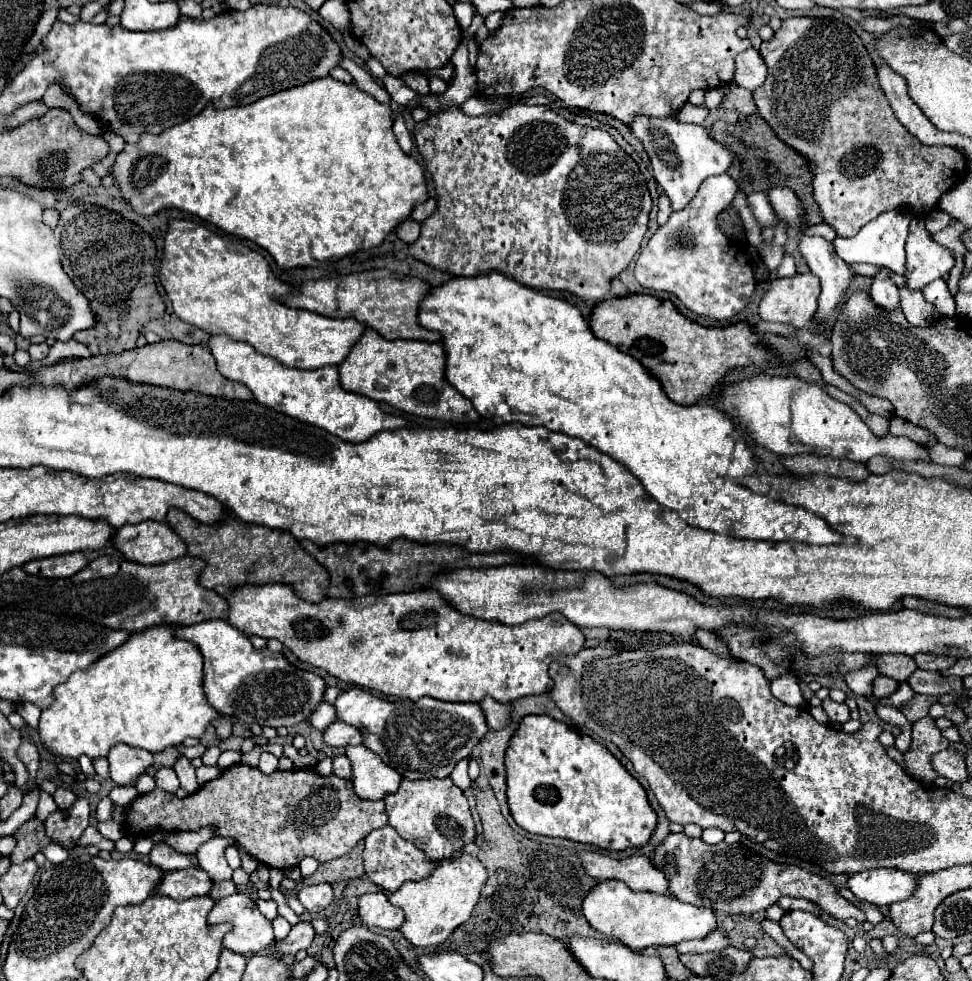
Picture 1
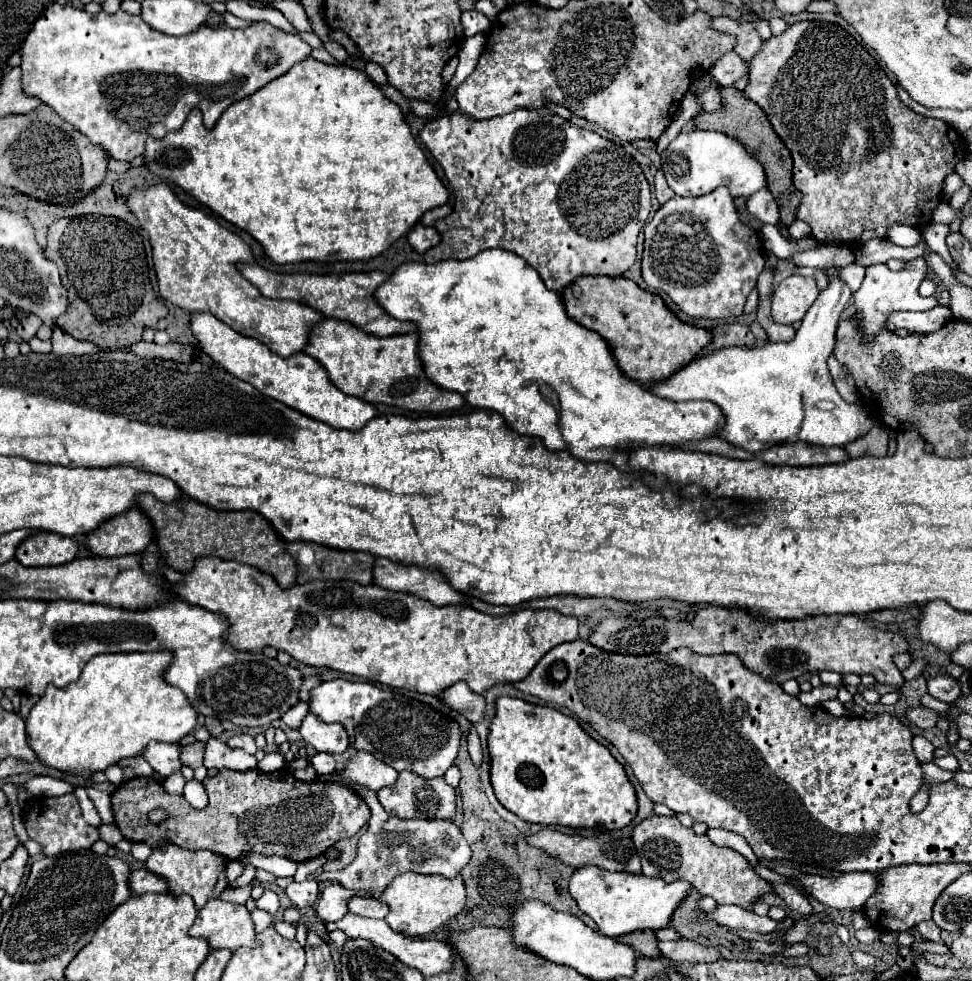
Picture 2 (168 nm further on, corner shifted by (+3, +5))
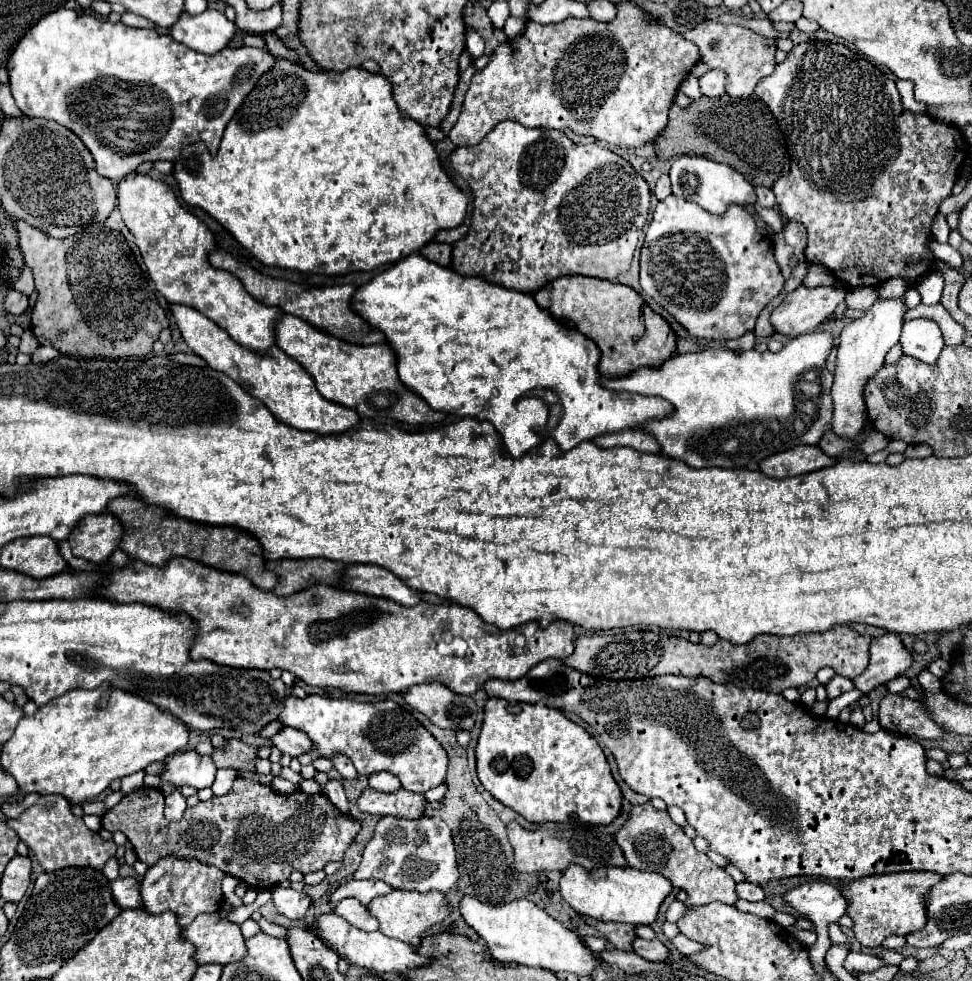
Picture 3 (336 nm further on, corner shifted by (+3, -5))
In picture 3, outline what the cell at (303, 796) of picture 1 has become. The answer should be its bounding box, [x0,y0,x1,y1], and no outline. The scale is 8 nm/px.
[101,778,359,890]

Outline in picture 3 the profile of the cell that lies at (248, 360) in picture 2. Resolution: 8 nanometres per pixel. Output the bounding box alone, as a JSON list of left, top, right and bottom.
[169,304,359,434]

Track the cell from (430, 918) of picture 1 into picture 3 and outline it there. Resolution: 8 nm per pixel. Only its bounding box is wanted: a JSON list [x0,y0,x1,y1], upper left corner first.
[369,890,449,946]

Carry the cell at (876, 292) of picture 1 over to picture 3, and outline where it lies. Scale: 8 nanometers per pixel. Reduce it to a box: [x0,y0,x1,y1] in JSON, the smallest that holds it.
[899,318,945,364]

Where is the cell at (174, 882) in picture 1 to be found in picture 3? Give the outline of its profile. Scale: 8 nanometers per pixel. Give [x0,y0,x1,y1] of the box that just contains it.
[109,878,141,908]

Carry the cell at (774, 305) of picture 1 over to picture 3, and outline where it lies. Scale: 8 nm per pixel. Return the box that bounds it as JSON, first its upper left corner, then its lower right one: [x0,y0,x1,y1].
[771,288,845,336]

